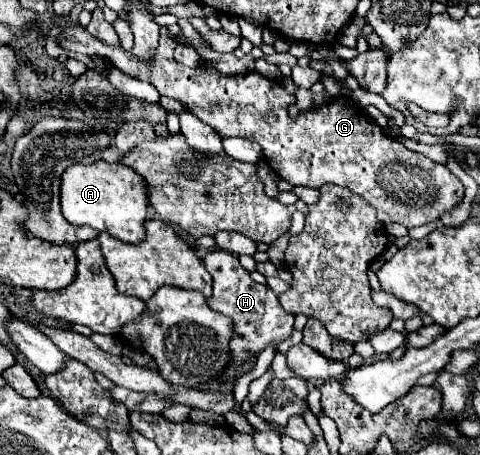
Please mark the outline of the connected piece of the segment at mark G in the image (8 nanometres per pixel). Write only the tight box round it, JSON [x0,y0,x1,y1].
[58,19,464,229]

